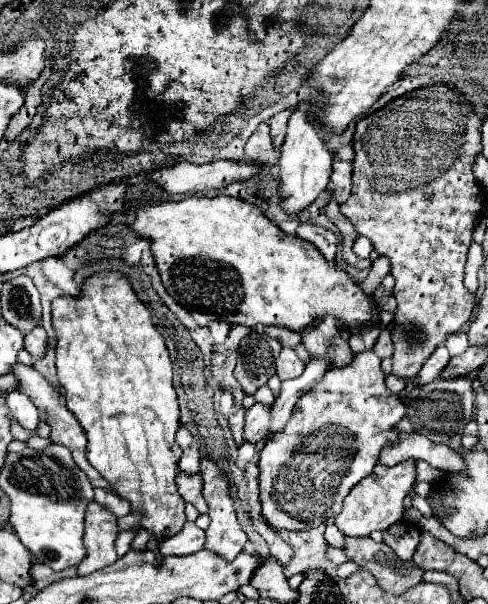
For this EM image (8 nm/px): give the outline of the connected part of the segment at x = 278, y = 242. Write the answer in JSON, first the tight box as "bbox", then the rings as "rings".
{"bbox":[130,195,374,331],"rings":[[[192,195],[182,201],[160,201],[144,197],[136,207],[136,219],[130,229],[150,241],[164,289],[176,303],[186,305],[186,311],[198,325],[224,321],[228,325],[280,325],[302,331],[316,325],[324,315],[336,317],[346,329],[368,325],[374,319],[370,313],[370,299],[348,273],[330,267],[314,245],[304,243],[296,235],[286,235],[256,205],[242,199],[224,195],[208,199]]]}

